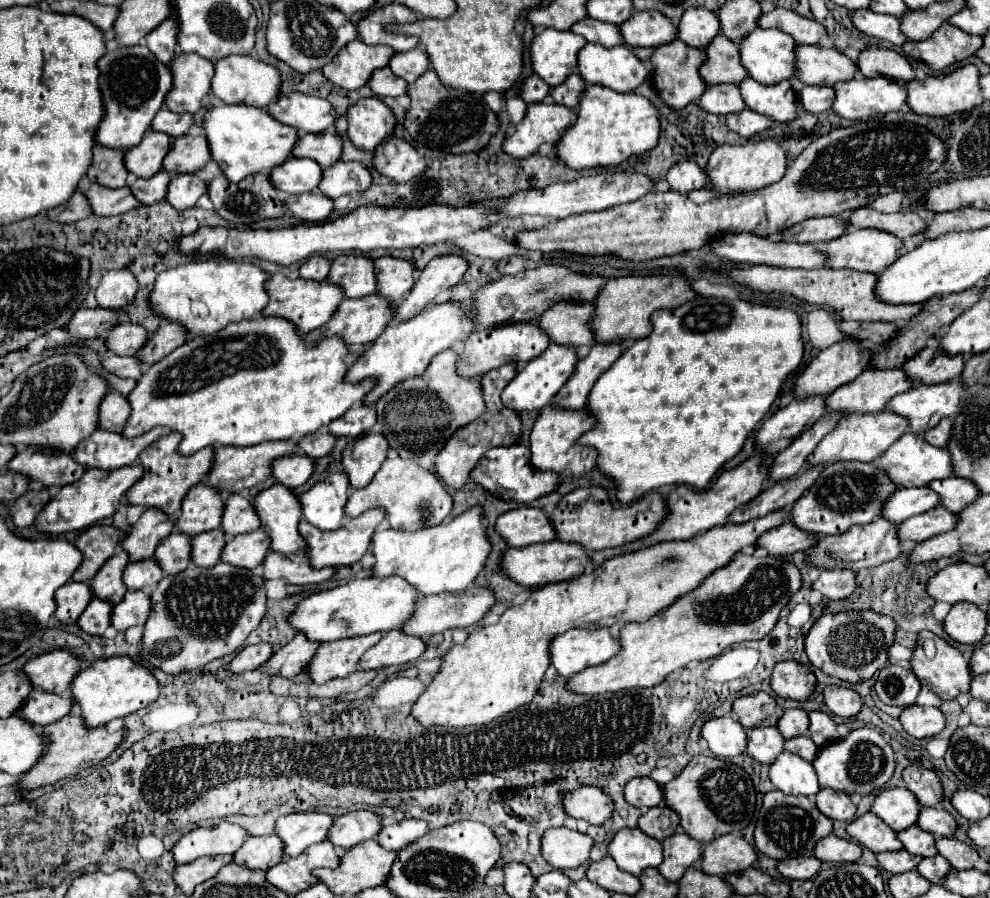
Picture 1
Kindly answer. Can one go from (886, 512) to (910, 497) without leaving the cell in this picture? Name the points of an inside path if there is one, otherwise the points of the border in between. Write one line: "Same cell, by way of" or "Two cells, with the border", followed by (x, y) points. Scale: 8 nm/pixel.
Same cell, by way of (898, 503)

